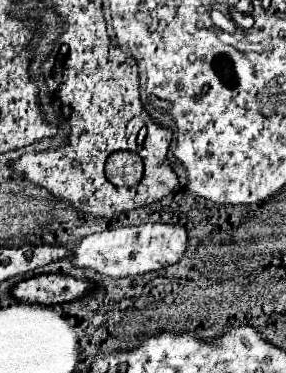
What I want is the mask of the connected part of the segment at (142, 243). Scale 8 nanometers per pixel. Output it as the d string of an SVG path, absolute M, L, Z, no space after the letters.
M141 224L141 226L121 226L109 228L99 234L89 234L81 238L71 248L71 262L79 268L91 268L99 274L119 278L119 276L135 276L151 270L165 268L181 260L187 246L187 232L181 226L171 224Z

